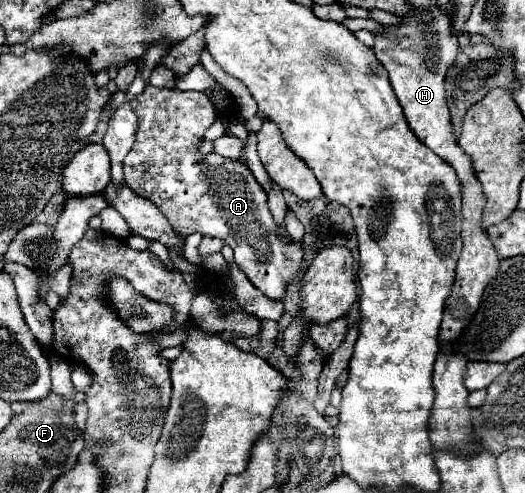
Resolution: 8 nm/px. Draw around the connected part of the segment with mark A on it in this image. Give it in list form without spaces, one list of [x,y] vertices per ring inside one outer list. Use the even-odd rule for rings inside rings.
[[[145,86],[143,94],[135,96],[131,108],[139,120],[137,138],[129,154],[125,156],[125,182],[139,196],[151,200],[169,220],[171,228],[177,236],[189,236],[193,232],[209,234],[221,238],[235,252],[235,262],[243,270],[243,274],[259,288],[265,296],[273,300],[285,298],[285,286],[297,276],[299,264],[303,258],[301,242],[293,242],[279,234],[279,226],[273,220],[273,214],[267,206],[267,194],[251,174],[251,170],[239,160],[225,160],[217,154],[199,154],[199,144],[203,140],[205,130],[217,118],[215,106],[207,94],[201,92],[183,92],[177,88],[155,88]]]

